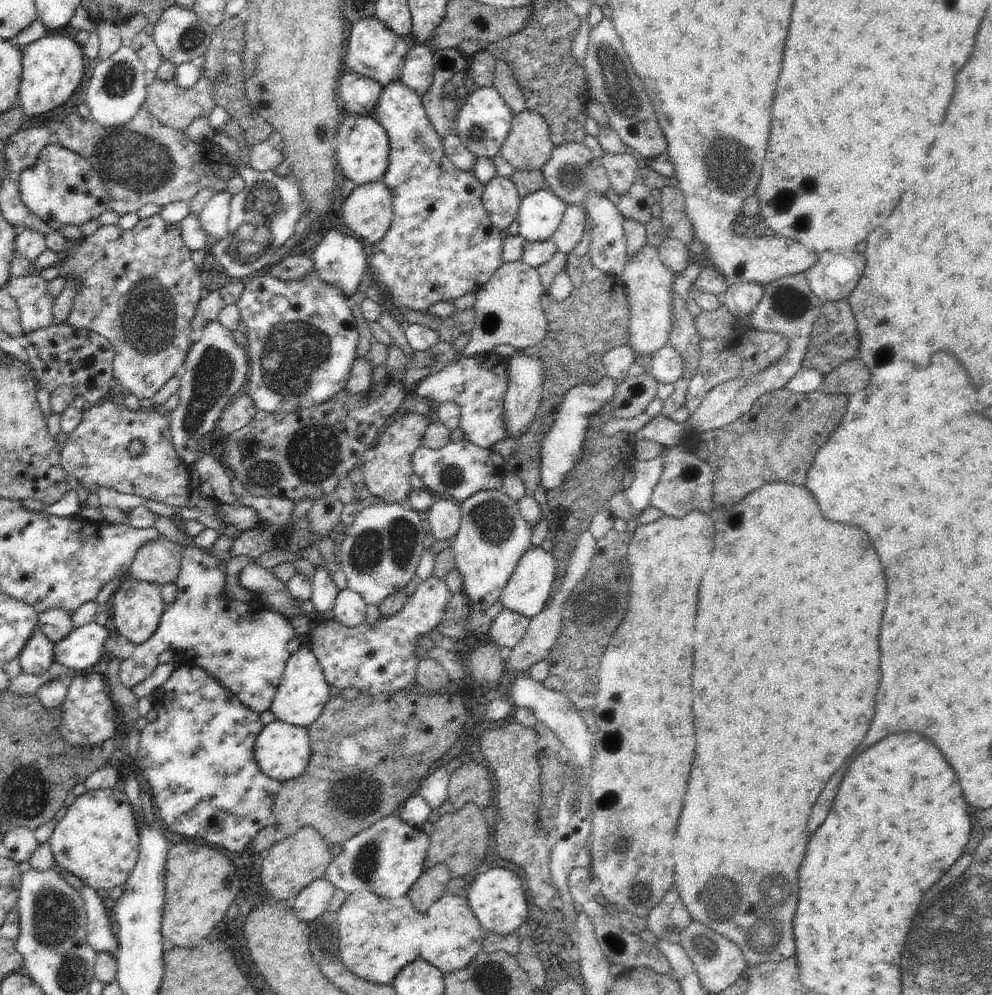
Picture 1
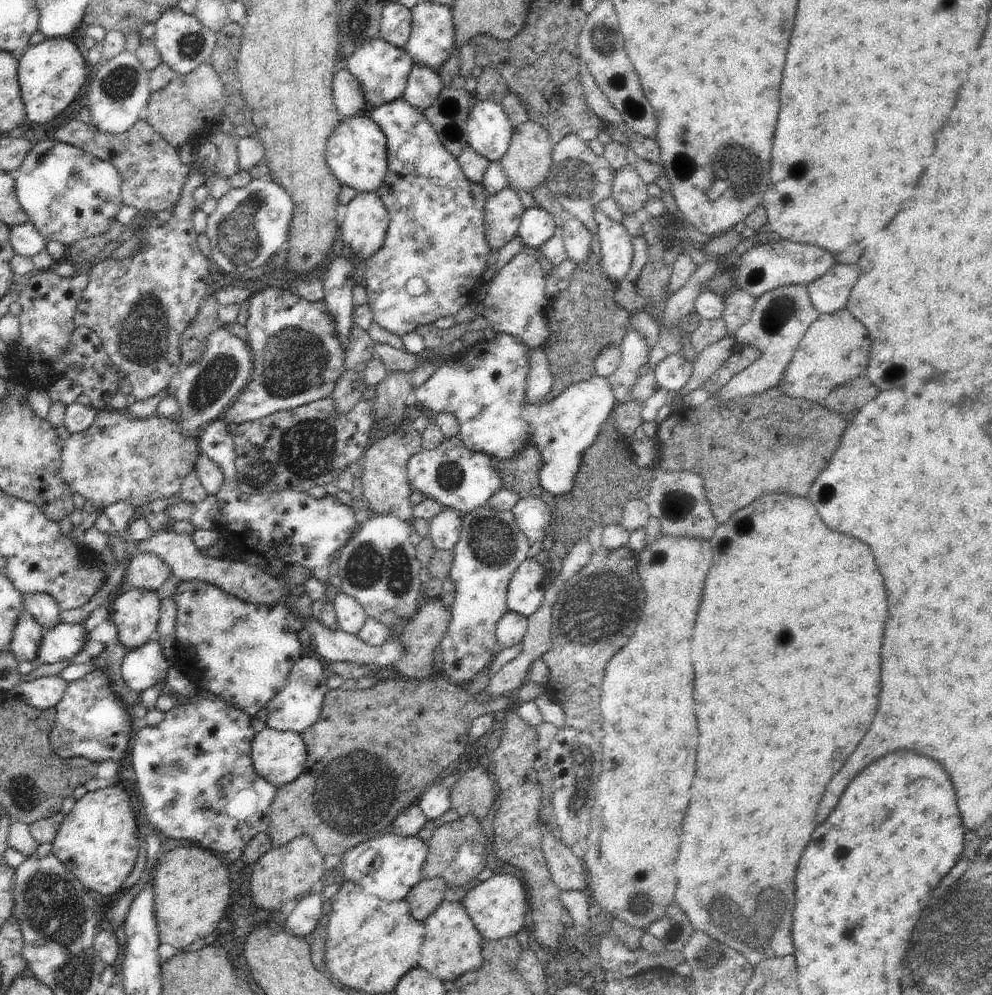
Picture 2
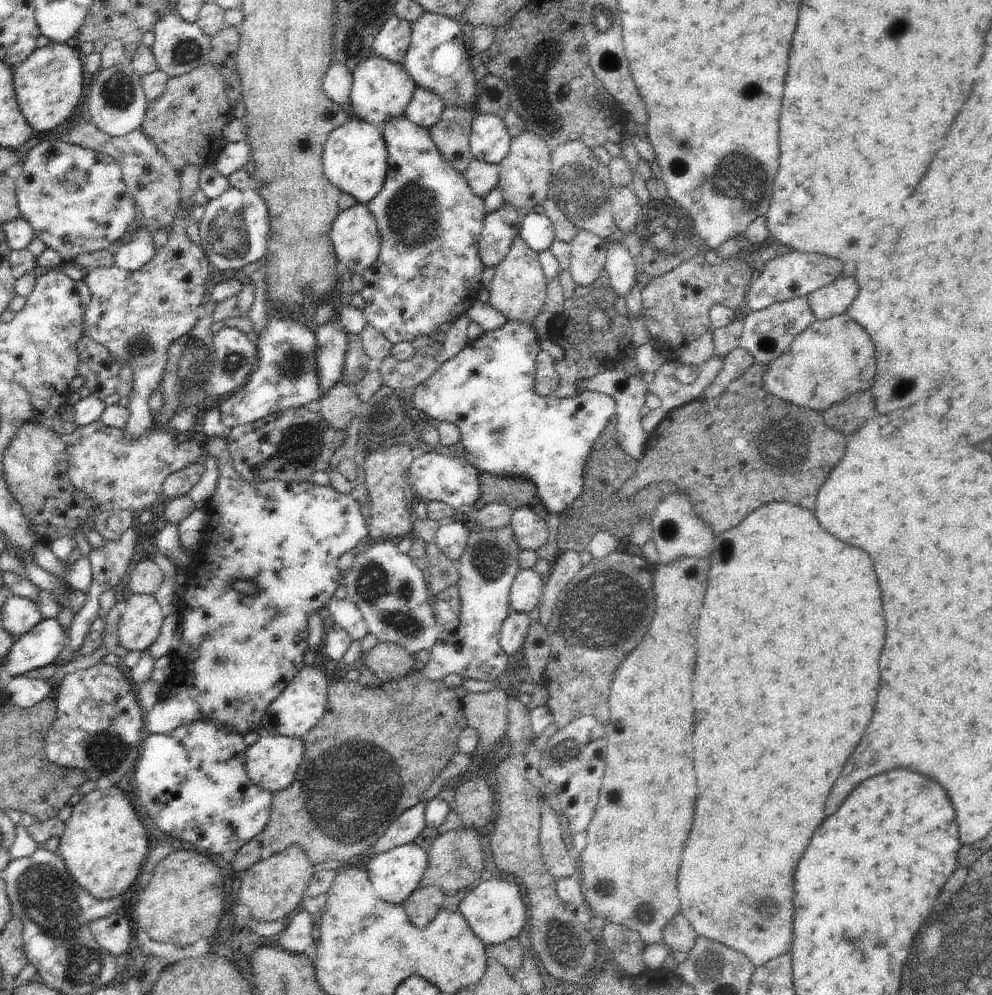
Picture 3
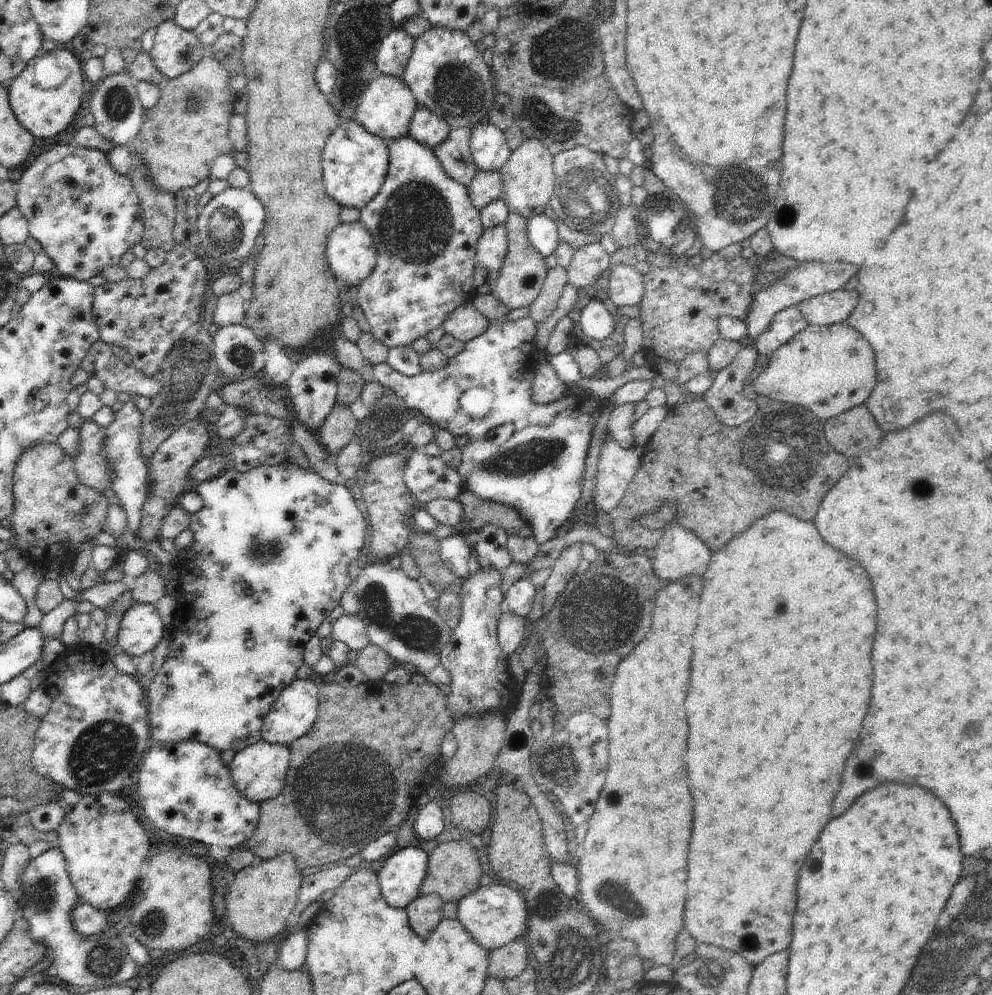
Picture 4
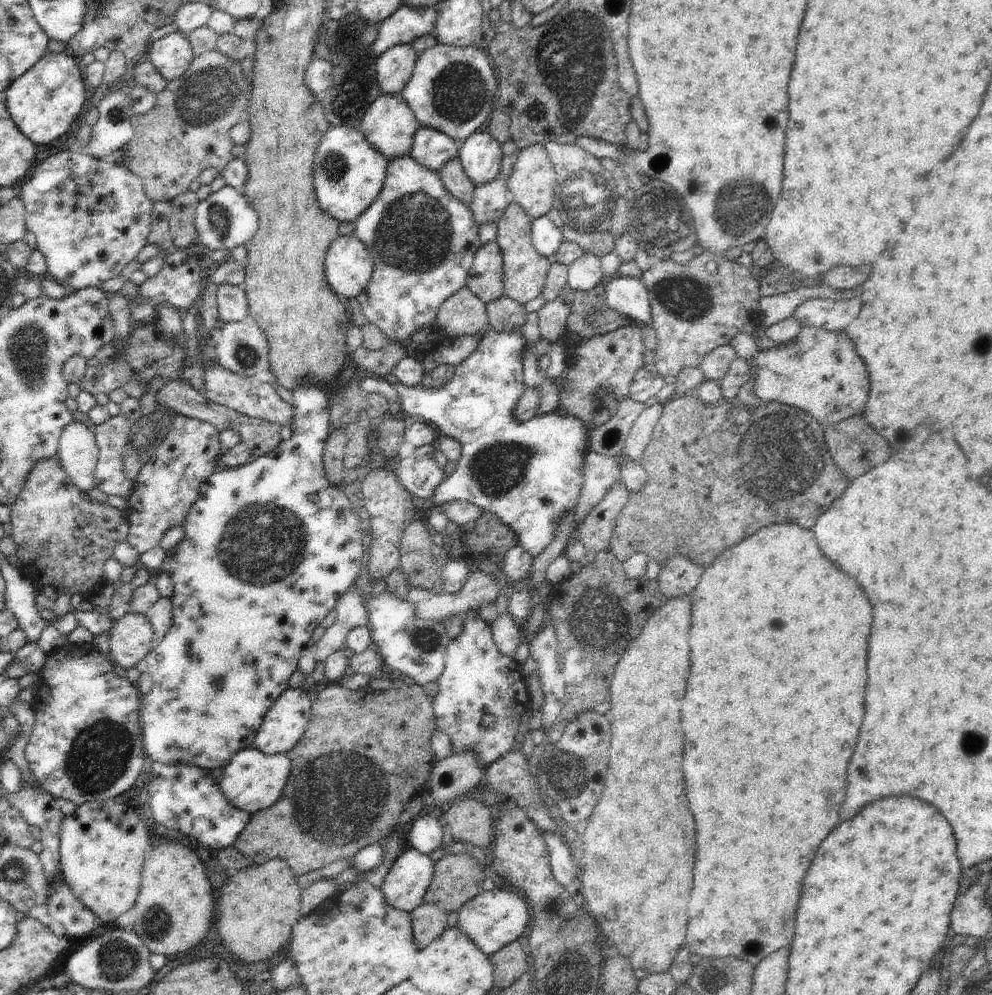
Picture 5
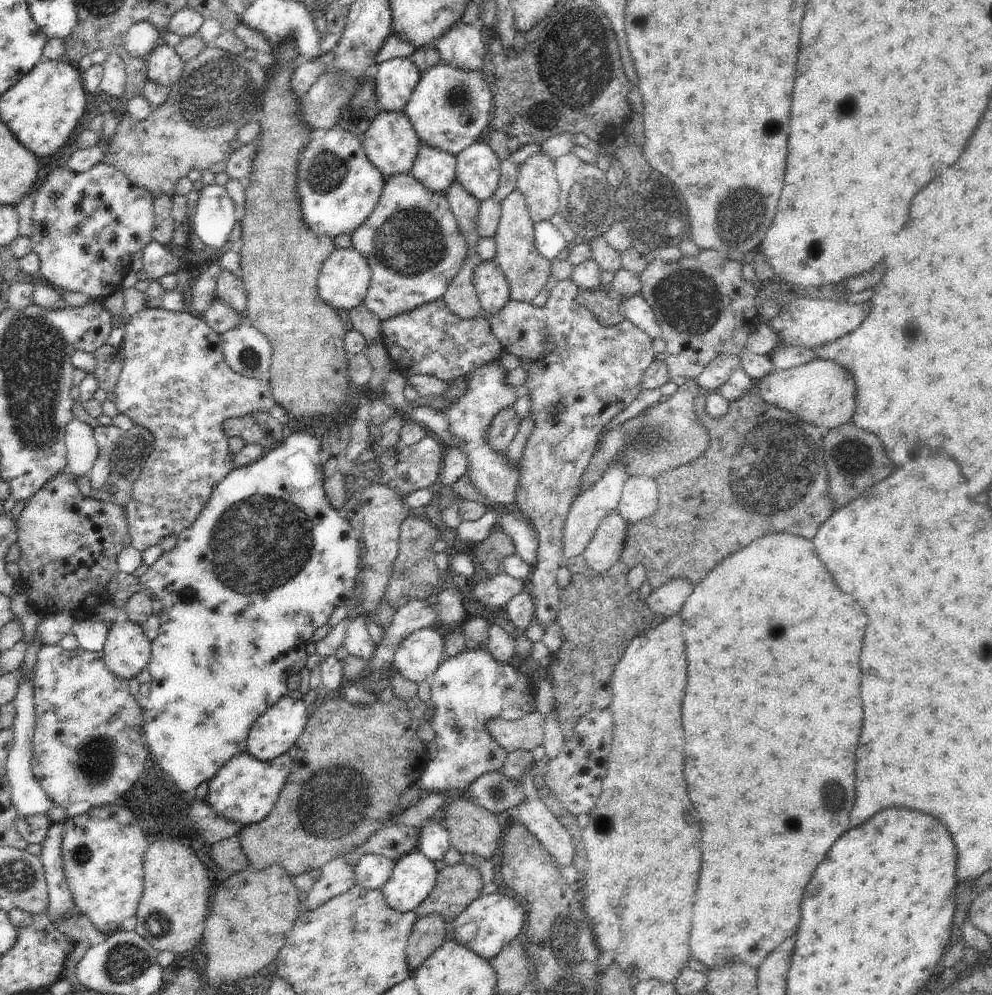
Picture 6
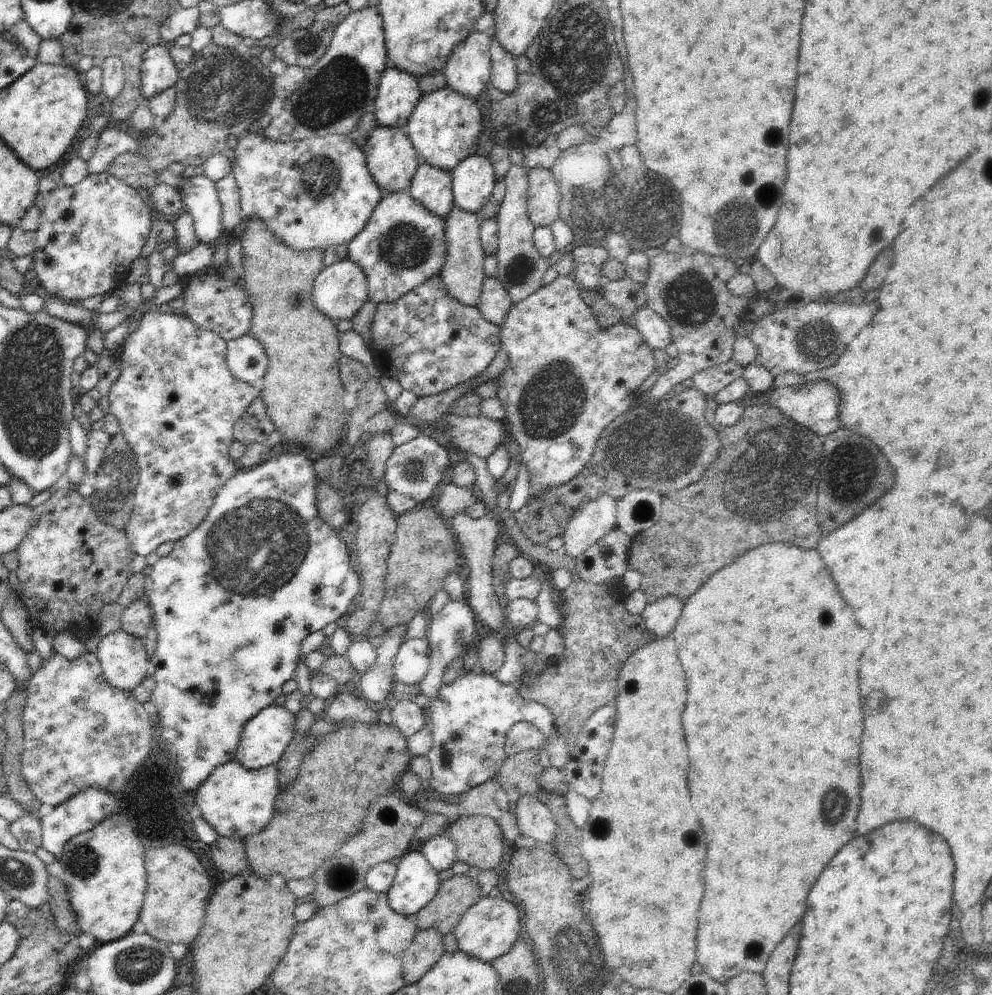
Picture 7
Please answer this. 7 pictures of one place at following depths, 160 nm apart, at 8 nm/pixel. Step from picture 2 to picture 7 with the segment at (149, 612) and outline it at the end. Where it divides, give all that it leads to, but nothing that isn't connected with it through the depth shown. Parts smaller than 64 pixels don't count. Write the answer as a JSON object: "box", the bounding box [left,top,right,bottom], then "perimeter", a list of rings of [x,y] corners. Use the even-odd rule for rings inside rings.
{"box":[95,629,150,691],"perimeter":[[[120,629],[101,638],[95,654],[106,682],[119,691],[132,691],[150,673],[144,638]]]}

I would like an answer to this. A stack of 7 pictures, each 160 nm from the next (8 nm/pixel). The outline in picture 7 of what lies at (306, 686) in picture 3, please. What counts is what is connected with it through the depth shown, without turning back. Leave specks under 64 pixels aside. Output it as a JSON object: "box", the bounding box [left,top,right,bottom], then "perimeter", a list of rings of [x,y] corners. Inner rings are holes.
{"box":[234,704,296,770],"perimeter":[[[272,704],[261,710],[243,726],[234,761],[238,761],[246,770],[258,770],[276,765],[294,736],[295,720],[296,716],[284,706]]]}

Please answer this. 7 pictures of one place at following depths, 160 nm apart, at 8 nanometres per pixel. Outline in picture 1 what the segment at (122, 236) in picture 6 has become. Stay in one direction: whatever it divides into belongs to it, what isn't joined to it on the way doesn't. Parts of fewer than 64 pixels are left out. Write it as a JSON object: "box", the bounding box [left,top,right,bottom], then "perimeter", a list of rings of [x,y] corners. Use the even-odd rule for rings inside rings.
{"box":[19,145,111,232],"perimeter":[[[61,145],[44,146],[36,164],[20,173],[19,186],[26,208],[42,222],[48,222],[50,232],[60,231],[68,224],[82,226],[111,209],[110,194],[104,190],[100,176],[80,154]]]}

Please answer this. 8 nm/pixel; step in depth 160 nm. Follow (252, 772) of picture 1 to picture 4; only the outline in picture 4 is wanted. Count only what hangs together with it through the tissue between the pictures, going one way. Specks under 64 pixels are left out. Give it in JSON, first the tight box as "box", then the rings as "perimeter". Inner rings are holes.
{"box":[135,740,259,849],"perimeter":[[[187,740],[178,744],[155,743],[147,750],[135,773],[138,784],[138,798],[146,816],[173,836],[181,836],[184,841],[204,842],[208,846],[228,846],[233,849],[248,840],[258,826],[259,804],[244,798],[234,786],[230,769],[223,763],[218,749],[198,741]]]}

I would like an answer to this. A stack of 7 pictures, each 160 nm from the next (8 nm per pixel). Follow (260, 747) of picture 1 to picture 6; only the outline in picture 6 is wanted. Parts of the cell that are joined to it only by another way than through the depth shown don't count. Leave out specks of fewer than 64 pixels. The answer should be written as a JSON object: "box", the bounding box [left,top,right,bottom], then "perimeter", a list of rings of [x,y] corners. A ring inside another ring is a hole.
{"box":[204,751,293,830],"perimeter":[[[244,751],[230,759],[229,762],[216,773],[216,776],[214,776],[209,783],[207,795],[204,800],[209,804],[216,815],[233,823],[238,823],[240,830],[245,826],[256,824],[264,820],[264,818],[272,812],[280,791],[284,788],[286,779],[290,774],[292,761],[293,758],[288,753],[284,753],[271,761],[261,761],[256,760],[253,756],[250,756]]]}

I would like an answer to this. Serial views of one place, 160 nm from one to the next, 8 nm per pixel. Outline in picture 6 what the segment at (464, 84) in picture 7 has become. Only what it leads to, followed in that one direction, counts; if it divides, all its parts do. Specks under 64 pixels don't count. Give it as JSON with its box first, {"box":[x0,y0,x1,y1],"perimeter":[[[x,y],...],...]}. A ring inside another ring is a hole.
{"box":[437,21,487,72],"perimeter":[[[459,21],[437,44],[441,62],[465,71],[482,72],[487,45],[480,24],[464,25]]]}

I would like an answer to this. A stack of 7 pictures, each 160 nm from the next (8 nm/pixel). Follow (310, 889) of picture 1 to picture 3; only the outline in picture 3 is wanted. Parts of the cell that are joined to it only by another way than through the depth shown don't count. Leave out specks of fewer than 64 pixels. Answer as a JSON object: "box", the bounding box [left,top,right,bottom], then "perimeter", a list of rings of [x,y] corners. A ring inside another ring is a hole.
{"box":[277,908,315,954],"perimeter":[[[299,908],[290,916],[288,923],[289,925],[277,934],[278,950],[296,954],[311,952],[315,942],[312,932],[312,915]]]}

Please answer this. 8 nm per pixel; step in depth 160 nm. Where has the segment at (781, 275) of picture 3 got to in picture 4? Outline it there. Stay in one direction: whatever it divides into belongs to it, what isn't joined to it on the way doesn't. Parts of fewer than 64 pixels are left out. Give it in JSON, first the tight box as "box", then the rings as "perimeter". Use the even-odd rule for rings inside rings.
{"box":[746,261,858,346],"perimeter":[[[804,261],[800,266],[789,269],[787,273],[782,273],[778,280],[774,281],[773,278],[773,282],[767,288],[757,288],[746,320],[749,334],[747,344],[754,346],[760,335],[766,332],[766,329],[771,325],[774,316],[783,308],[797,305],[802,300],[819,294],[839,290],[856,276],[856,272],[858,272],[858,266],[846,264],[846,262]]]}

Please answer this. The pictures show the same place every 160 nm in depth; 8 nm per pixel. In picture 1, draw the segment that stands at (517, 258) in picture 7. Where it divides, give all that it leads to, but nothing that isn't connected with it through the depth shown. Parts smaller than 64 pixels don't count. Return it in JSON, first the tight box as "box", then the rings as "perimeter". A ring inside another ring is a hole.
{"box":[460,261,549,356],"perimeter":[[[522,261],[503,263],[476,293],[474,328],[470,330],[470,342],[460,353],[461,356],[488,354],[500,345],[511,345],[517,352],[522,352],[542,342],[549,329],[545,295],[536,269]]]}

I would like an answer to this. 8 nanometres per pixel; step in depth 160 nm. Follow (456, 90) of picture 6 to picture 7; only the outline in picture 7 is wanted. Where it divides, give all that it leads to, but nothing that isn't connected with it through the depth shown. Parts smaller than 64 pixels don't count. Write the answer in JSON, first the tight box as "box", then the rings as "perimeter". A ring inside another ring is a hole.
{"box":[401,86,482,172],"perimeter":[[[446,86],[422,96],[401,131],[410,139],[422,163],[452,172],[465,158],[474,154],[482,130],[482,114],[476,101]]]}

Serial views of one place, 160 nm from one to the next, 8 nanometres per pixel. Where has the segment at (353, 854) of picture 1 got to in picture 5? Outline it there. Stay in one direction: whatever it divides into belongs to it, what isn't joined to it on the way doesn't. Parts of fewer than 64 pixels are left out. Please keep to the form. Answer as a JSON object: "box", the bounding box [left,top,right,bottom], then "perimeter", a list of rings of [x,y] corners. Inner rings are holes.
{"box":[380,847,435,913],"perimeter":[[[407,847],[393,862],[380,886],[388,904],[409,913],[422,905],[434,867],[435,862],[428,855]]]}

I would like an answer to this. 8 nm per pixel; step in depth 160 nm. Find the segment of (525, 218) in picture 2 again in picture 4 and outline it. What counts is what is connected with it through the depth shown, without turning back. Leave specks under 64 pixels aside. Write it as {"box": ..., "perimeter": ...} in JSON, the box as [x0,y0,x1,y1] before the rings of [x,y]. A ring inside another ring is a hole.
{"box":[527,212,560,257],"perimeter":[[[547,212],[527,219],[527,233],[531,245],[543,257],[553,254],[560,243],[557,235],[557,222]]]}

